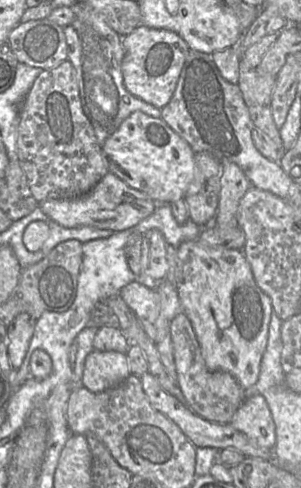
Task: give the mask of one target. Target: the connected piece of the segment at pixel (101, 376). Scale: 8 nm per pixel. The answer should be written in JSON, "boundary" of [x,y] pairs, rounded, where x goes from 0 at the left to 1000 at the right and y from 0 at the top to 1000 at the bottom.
{"boundary":[[[312,715],[279,742],[266,785],[306,803],[346,803],[435,768],[415,725]]]}

